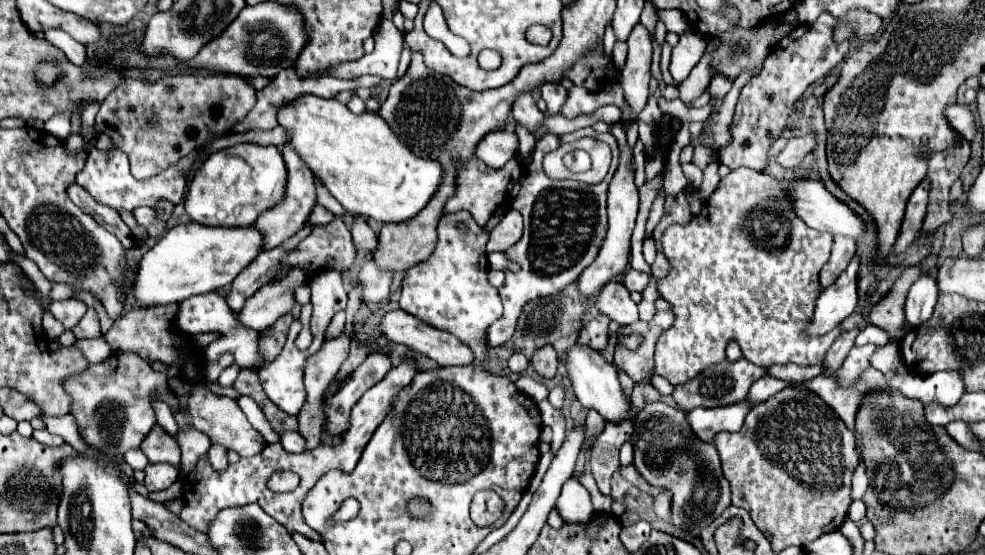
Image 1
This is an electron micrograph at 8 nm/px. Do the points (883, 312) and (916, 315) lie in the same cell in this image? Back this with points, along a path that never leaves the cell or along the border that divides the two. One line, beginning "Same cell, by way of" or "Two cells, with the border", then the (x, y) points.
Two cells, with the border (908, 326), (904, 315), (904, 305), (906, 302), (907, 292), (909, 291), (909, 288), (911, 288), (911, 286), (923, 274), (935, 272)

